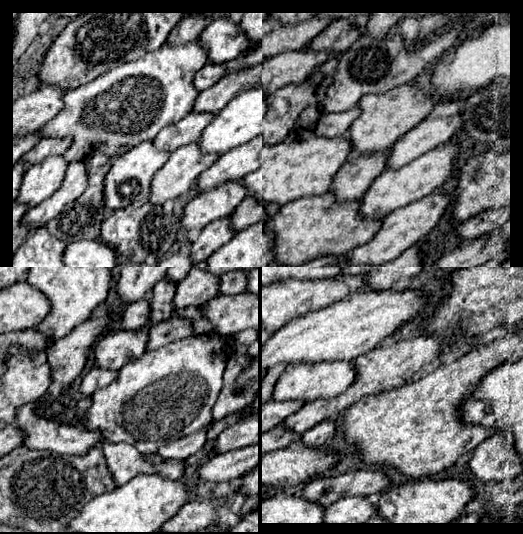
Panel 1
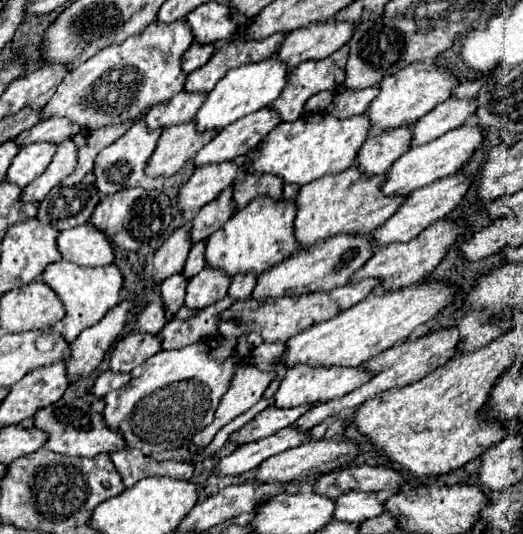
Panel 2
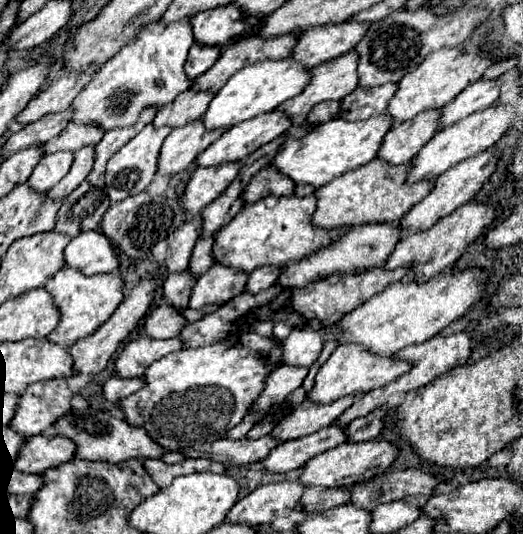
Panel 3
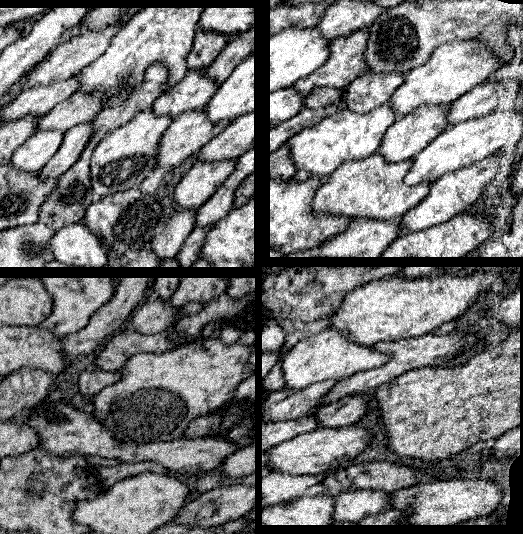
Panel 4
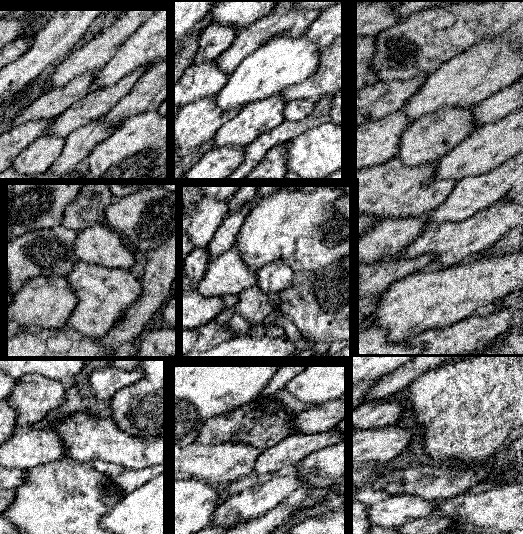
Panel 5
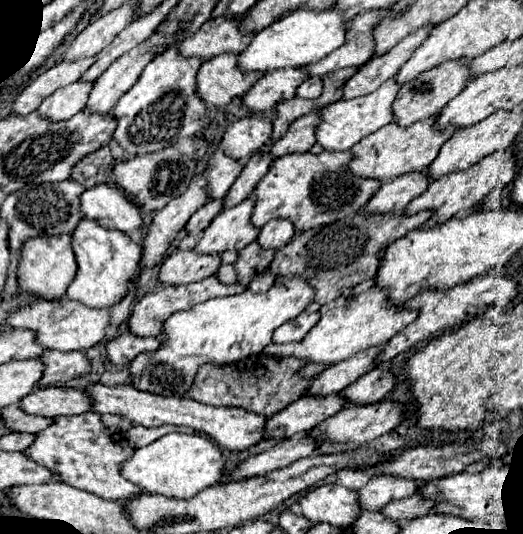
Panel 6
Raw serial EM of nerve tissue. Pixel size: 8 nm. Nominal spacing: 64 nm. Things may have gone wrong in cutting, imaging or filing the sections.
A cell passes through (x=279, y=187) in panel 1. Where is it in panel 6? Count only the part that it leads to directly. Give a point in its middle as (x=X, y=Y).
(x=344, y=123)

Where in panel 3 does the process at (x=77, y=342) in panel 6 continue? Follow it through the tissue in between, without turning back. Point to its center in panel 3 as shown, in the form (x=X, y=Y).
(x=10, y=366)

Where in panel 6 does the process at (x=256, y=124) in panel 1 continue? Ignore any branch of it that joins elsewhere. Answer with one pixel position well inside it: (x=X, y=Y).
(x=306, y=36)

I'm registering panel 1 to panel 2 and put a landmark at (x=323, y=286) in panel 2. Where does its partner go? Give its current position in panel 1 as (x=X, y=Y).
(x=327, y=270)

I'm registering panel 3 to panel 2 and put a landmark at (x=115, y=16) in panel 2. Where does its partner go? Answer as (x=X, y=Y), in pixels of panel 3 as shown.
(x=114, y=33)

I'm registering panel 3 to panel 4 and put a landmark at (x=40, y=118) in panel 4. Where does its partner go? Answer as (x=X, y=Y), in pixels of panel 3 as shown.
(x=56, y=135)

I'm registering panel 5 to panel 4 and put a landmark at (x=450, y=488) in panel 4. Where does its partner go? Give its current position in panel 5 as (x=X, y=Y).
(x=488, y=498)

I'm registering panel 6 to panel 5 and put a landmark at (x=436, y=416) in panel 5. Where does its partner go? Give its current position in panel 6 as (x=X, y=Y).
(x=416, y=395)

